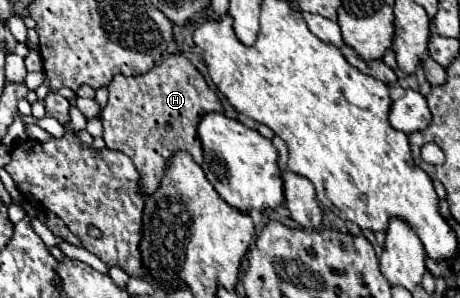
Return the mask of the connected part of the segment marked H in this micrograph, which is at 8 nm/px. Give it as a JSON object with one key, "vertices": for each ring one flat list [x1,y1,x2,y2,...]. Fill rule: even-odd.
{"vertices":[[170,54,146,74,114,76,108,92,108,104,102,112,102,138,108,150,120,150,134,162,140,174,138,188,142,196,156,192,166,166,176,152,190,152,198,164,204,162,196,132,200,116,208,112,224,112,224,108,216,92,206,84,204,76,188,58]]}

